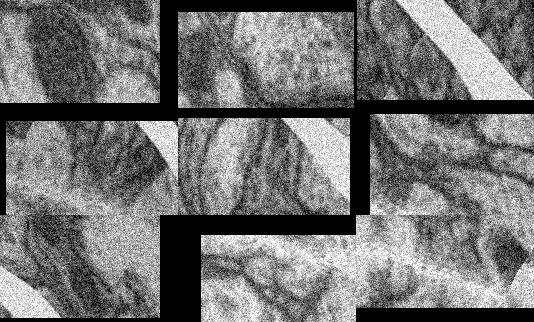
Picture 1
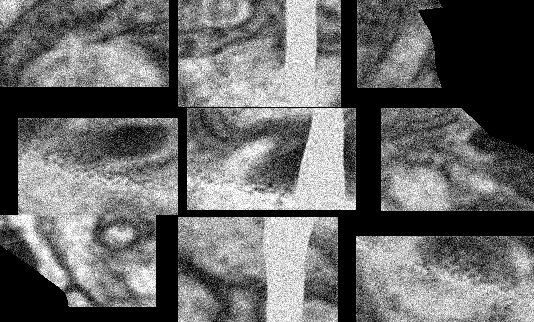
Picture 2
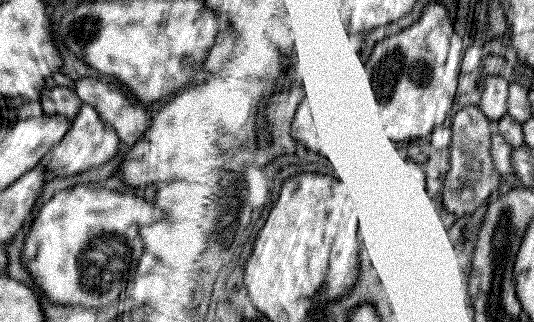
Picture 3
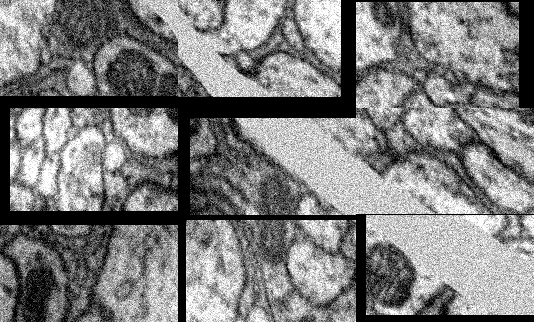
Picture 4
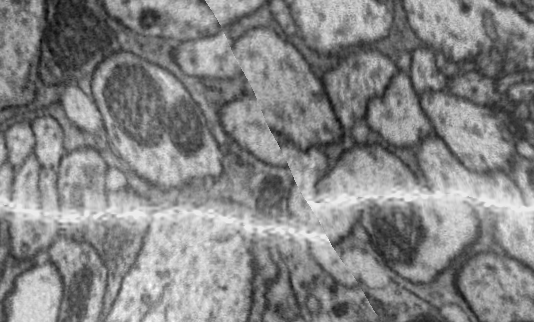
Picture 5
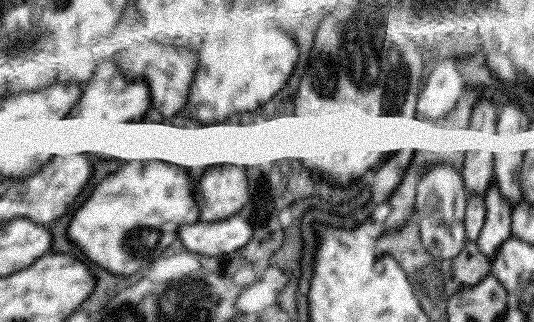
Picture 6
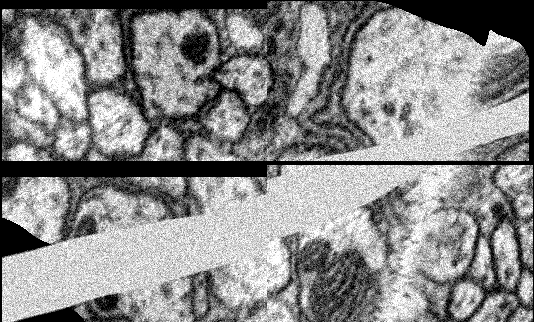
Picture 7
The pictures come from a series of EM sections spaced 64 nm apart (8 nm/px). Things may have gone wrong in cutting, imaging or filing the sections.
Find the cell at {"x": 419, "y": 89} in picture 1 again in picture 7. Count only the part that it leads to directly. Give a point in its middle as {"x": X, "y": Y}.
{"x": 444, "y": 248}

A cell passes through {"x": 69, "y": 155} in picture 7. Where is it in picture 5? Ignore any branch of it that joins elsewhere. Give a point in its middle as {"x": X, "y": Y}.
{"x": 425, "y": 77}

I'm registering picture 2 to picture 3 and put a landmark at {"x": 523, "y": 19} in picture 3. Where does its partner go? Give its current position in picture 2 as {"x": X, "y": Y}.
{"x": 12, "y": 13}

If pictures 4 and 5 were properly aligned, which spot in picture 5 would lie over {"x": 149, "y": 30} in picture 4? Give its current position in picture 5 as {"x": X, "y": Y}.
{"x": 143, "y": 32}

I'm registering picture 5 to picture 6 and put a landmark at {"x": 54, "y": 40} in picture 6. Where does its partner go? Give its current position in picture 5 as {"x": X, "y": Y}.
{"x": 468, "y": 43}

